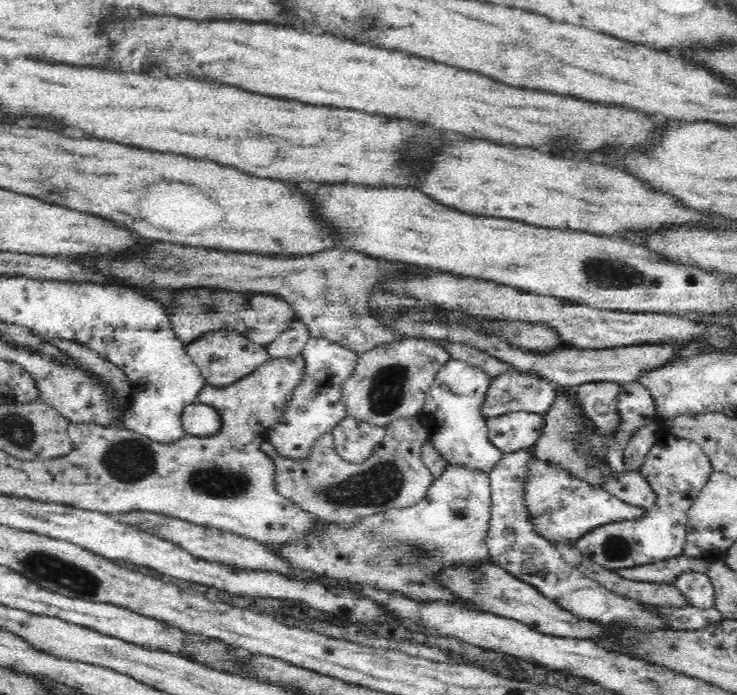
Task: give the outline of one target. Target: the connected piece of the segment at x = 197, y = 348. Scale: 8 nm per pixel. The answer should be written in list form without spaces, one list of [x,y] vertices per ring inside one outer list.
[[[214,331],[203,334],[201,339],[187,344],[186,350],[199,366],[206,382],[215,387],[233,385],[272,359],[265,347],[254,344],[236,331]]]

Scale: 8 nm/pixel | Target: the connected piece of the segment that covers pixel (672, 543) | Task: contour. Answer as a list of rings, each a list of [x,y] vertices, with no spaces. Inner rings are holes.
[[[665,431],[658,435],[639,471],[658,495],[658,502],[650,509],[650,514],[637,521],[600,526],[578,539],[574,547],[599,566],[616,572],[682,556],[688,537],[688,509],[713,472],[709,456],[699,444]]]

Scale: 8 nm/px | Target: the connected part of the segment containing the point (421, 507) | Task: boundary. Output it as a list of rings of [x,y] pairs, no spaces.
[[[447,465],[442,476],[433,480],[428,493],[429,494],[426,497],[422,498],[421,502],[416,502],[413,506],[383,510],[383,512],[377,514],[361,517],[352,525],[338,525],[338,523],[315,520],[315,526],[311,529],[311,532],[307,533],[303,538],[292,540],[292,542],[284,542],[284,544],[273,544],[272,542],[272,544],[266,544],[266,547],[269,548],[269,550],[272,550],[275,554],[278,554],[285,562],[288,562],[289,566],[292,566],[297,570],[302,570],[306,574],[312,573],[316,576],[328,577],[328,579],[332,579],[334,581],[346,581],[346,583],[350,583],[350,585],[354,585],[354,587],[368,585],[370,587],[386,591],[386,593],[400,593],[418,603],[444,601],[446,603],[460,603],[460,605],[464,605],[464,607],[471,608],[469,602],[467,602],[465,598],[454,594],[449,588],[446,588],[439,581],[439,576],[444,571],[456,570],[456,568],[460,568],[460,566],[467,566],[469,570],[480,571],[484,564],[488,564],[488,562],[490,562],[489,549],[487,548],[487,535],[489,532],[492,508],[489,475],[480,470]]]

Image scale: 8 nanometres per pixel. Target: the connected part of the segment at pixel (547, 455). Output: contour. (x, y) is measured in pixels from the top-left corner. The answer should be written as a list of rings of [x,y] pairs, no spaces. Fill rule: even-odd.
[[[558,390],[553,405],[544,413],[545,427],[532,451],[536,458],[541,458],[548,464],[559,464],[570,474],[587,480],[590,485],[601,487],[602,475],[598,469],[592,469],[594,463],[590,457],[586,457],[588,445],[584,441],[580,441],[582,438],[580,424],[584,423],[584,419],[580,416],[585,416],[580,410],[580,406],[576,405],[566,392]]]

